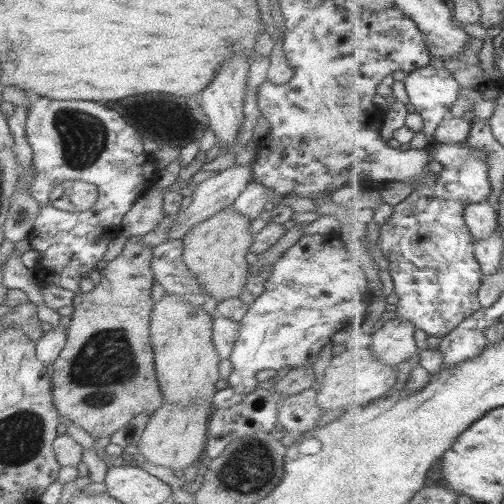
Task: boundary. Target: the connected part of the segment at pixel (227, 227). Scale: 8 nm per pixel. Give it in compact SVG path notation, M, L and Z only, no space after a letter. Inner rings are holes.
M227 206L217 214L197 222L189 232L181 238L184 253L181 256L185 267L189 269L199 281L200 290L217 302L226 298L237 297L245 291L248 263L245 256L251 247L254 234L249 225L251 222Z

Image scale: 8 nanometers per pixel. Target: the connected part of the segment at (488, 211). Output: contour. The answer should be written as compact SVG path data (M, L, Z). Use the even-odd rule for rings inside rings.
M489 201L471 204L465 212L466 224L477 242L487 240L495 235L500 224L498 210L489 204Z

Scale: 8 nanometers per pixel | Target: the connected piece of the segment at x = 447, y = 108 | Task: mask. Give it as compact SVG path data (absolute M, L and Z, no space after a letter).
M437 64L408 73L404 83L409 102L424 118L424 134L433 138L439 125L450 116L462 86L450 70Z

